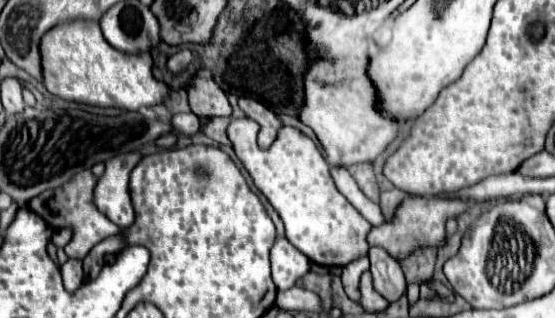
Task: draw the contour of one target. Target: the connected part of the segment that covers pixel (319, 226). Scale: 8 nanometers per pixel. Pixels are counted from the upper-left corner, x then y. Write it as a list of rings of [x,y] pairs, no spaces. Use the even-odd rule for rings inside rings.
[[[249,117],[233,119],[227,127],[227,135],[233,143],[233,151],[245,165],[257,189],[269,199],[285,221],[285,233],[289,243],[305,253],[313,263],[325,267],[345,267],[351,261],[365,257],[369,251],[367,233],[369,221],[337,191],[329,165],[323,159],[315,143],[295,127],[281,127],[277,139],[269,149],[257,145],[259,123]]]

